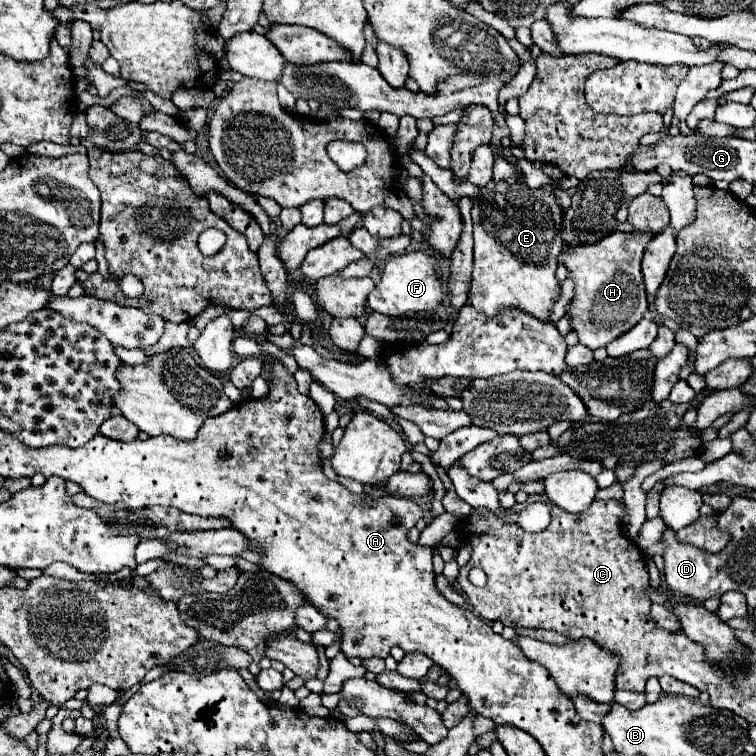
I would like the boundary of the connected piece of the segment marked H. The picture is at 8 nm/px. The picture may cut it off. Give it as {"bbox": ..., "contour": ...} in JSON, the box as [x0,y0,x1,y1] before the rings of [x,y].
{"bbox":[557,230,651,350],"contour":[[[615,230],[595,244],[561,248],[557,264],[563,264],[575,282],[575,296],[567,304],[567,318],[571,330],[579,334],[579,344],[591,350],[607,346],[643,318],[647,294],[641,276],[641,256],[651,238],[651,234],[623,234]]]}

